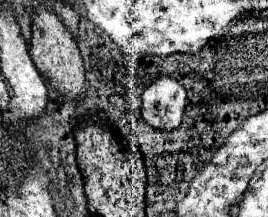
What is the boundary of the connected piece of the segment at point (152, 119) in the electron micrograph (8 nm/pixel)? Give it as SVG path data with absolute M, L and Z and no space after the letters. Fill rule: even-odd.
M161 77L143 93L143 121L161 131L177 129L187 105L183 85L173 77Z

